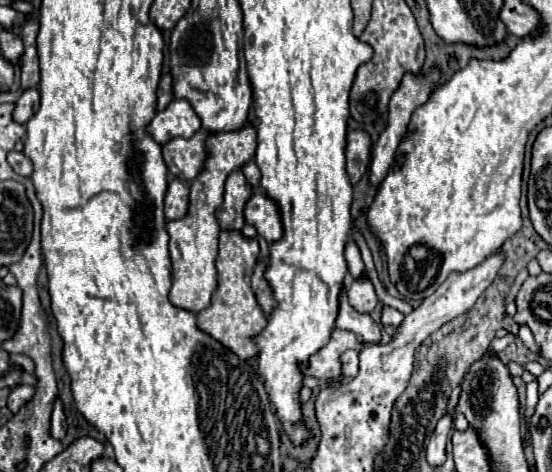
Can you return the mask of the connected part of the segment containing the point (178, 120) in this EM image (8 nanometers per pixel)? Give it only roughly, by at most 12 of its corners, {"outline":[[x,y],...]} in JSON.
{"outline":[[187,99],[157,111],[147,133],[161,145],[191,137],[201,119]]}

